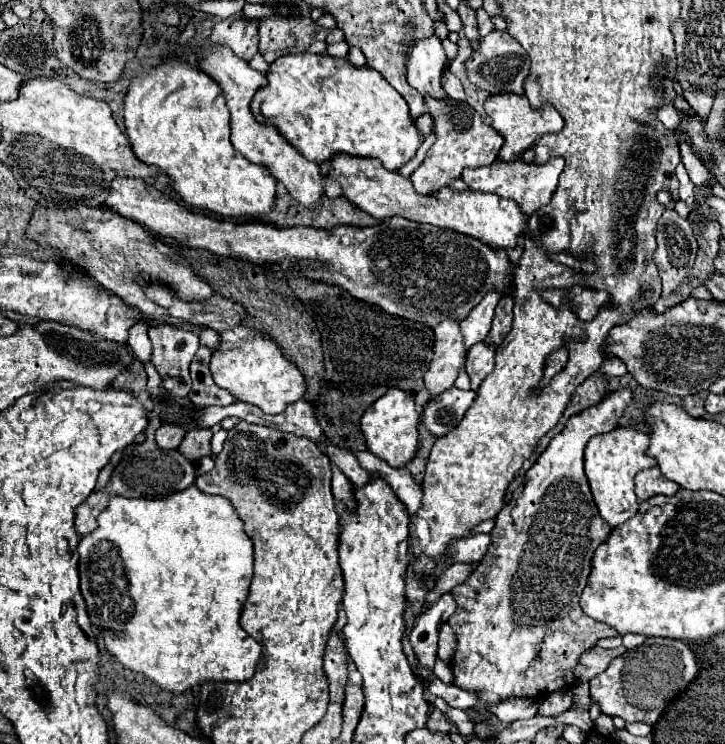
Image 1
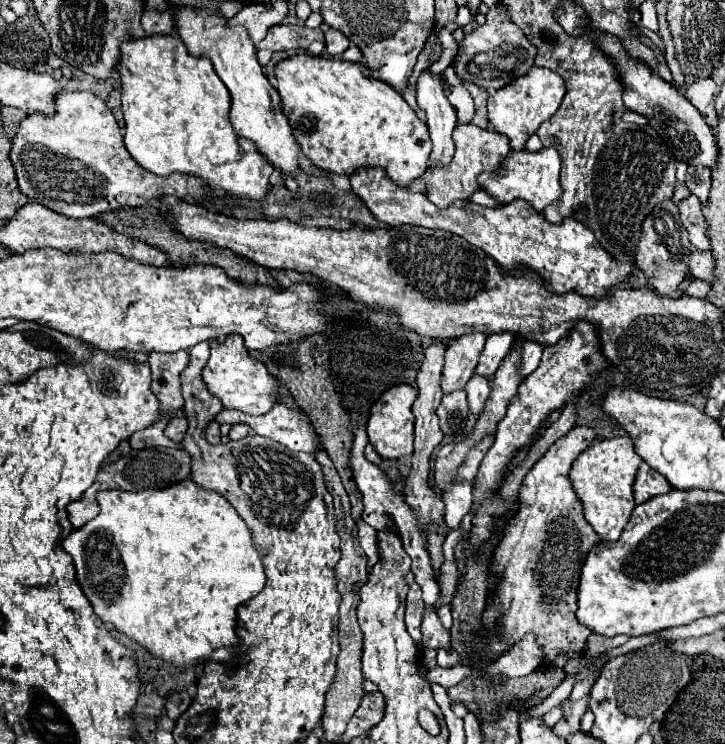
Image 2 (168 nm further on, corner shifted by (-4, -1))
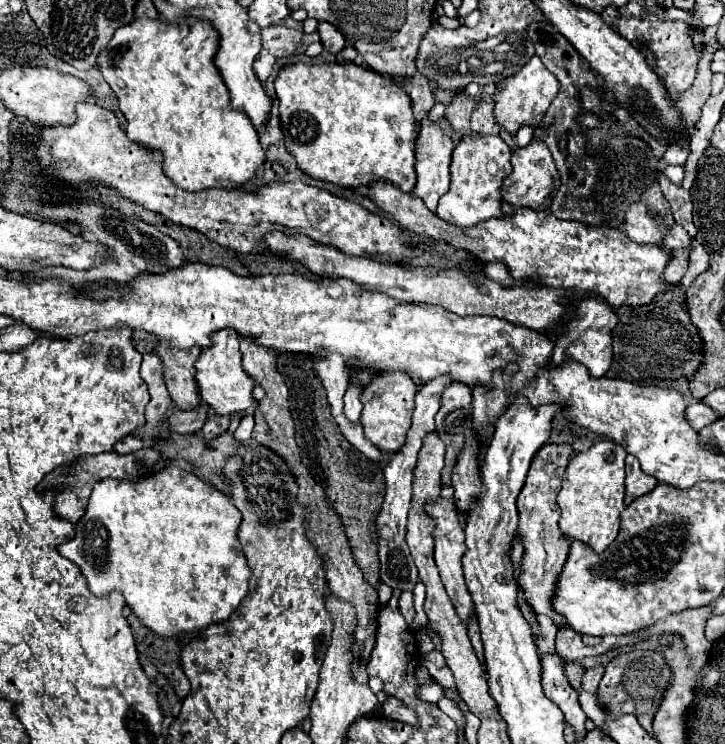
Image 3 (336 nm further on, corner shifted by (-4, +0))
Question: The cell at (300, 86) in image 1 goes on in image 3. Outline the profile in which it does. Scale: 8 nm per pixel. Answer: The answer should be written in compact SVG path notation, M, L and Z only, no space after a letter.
M352 62L344 64L288 64L282 66L276 80L276 96L280 102L280 126L284 132L286 148L294 154L302 172L312 178L326 180L338 186L366 186L372 180L386 180L410 192L416 184L416 154L414 142L418 124L412 116L410 96L392 78L372 72L370 68L356 66Z

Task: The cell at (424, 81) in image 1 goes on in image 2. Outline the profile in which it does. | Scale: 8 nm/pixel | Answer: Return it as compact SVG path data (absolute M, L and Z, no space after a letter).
M424 71L418 79L418 107L426 113L426 125L432 139L432 153L428 167L448 167L454 157L452 131L456 127L456 109L448 103L444 95L444 83Z

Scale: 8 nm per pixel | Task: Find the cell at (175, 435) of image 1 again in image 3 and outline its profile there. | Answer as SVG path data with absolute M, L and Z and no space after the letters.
M204 404L196 410L186 410L186 412L174 410L168 416L170 430L176 432L176 434L196 434L204 426L206 416L208 416L208 408Z

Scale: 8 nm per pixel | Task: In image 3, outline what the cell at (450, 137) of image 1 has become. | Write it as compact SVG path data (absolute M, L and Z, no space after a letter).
M464 136L452 152L452 184L438 202L436 214L456 226L474 226L482 220L502 216L500 186L510 174L510 148L500 136Z

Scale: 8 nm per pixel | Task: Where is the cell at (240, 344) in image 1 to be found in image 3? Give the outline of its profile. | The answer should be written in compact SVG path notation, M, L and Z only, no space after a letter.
M232 328L214 332L212 346L202 348L202 354L196 362L196 380L200 386L202 400L208 406L212 406L216 414L228 414L230 416L238 410L256 408L256 404L258 404L258 400L252 394L256 388L256 382L250 376L246 376L246 372L242 368L240 336L238 336L238 332L232 332Z

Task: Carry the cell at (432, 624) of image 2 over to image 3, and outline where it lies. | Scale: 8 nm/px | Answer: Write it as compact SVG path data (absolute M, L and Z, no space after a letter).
M430 682L426 686L420 686L420 696L426 700L426 702L438 702L444 694L446 694L446 688L438 682Z

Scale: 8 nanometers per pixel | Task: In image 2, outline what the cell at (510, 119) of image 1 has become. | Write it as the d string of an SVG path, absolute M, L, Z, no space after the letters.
M532 67L524 77L512 81L512 85L498 89L488 99L488 121L498 133L504 133L510 139L512 149L524 149L524 143L530 135L536 133L540 123L556 113L564 93L566 85L560 75L542 67Z

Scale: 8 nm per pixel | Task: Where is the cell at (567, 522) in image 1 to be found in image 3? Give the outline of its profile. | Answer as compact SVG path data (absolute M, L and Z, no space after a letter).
M544 444L540 452L534 456L530 472L526 476L524 488L518 496L518 512L520 512L520 542L524 544L524 560L520 562L518 588L528 596L528 604L532 604L536 614L550 616L558 628L568 628L568 622L558 612L552 612L552 592L556 592L556 580L564 568L564 560L568 560L568 548L572 540L560 534L560 506L556 504L556 496L562 484L564 470L572 458L570 444Z

